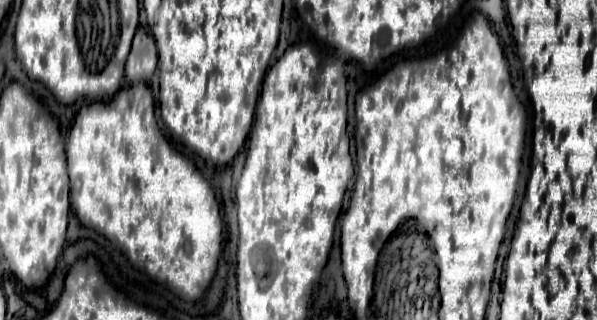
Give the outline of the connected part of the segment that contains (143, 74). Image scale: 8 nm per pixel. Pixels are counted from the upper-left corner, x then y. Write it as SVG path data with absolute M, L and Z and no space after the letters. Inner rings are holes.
M140 27L136 31L132 51L126 61L126 81L148 81L156 69L158 63L158 53L154 39Z

